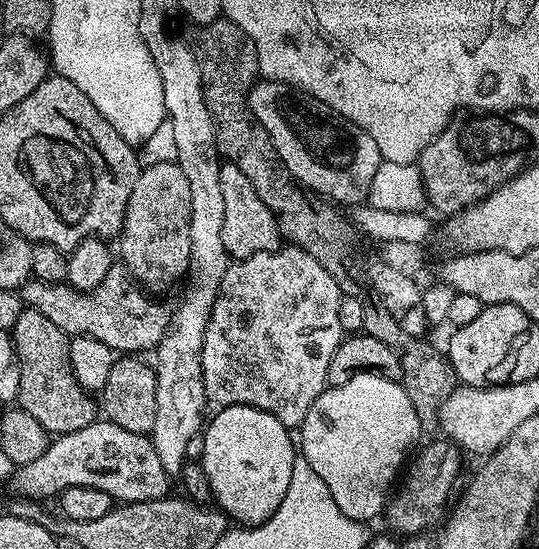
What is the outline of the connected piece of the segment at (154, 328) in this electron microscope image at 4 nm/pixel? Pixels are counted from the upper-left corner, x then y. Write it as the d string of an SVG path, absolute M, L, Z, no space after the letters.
M123 265L107 269L107 277L94 291L76 291L68 283L43 283L30 278L19 288L22 304L43 313L67 337L89 335L103 342L114 353L152 352L163 341L169 328L171 307L160 303L130 275Z

